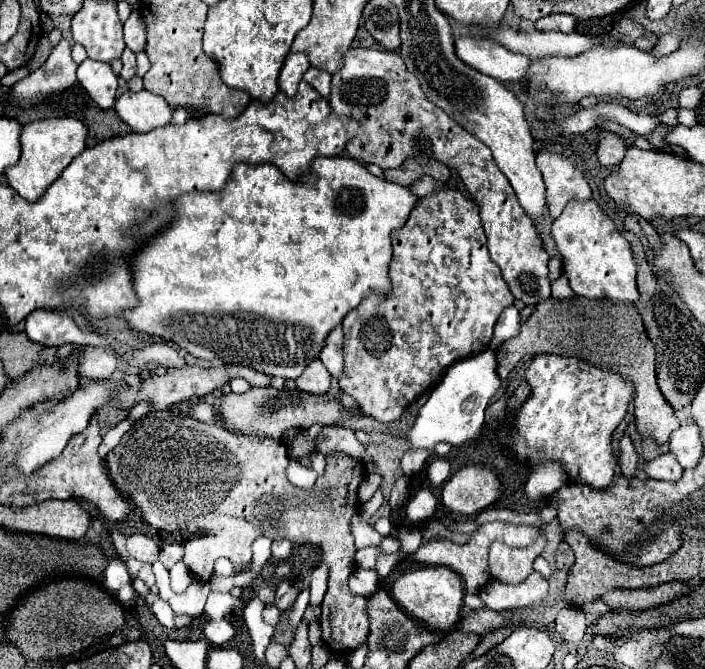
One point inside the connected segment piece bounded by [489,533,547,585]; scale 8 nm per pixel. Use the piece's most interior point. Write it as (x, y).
(508, 565)

